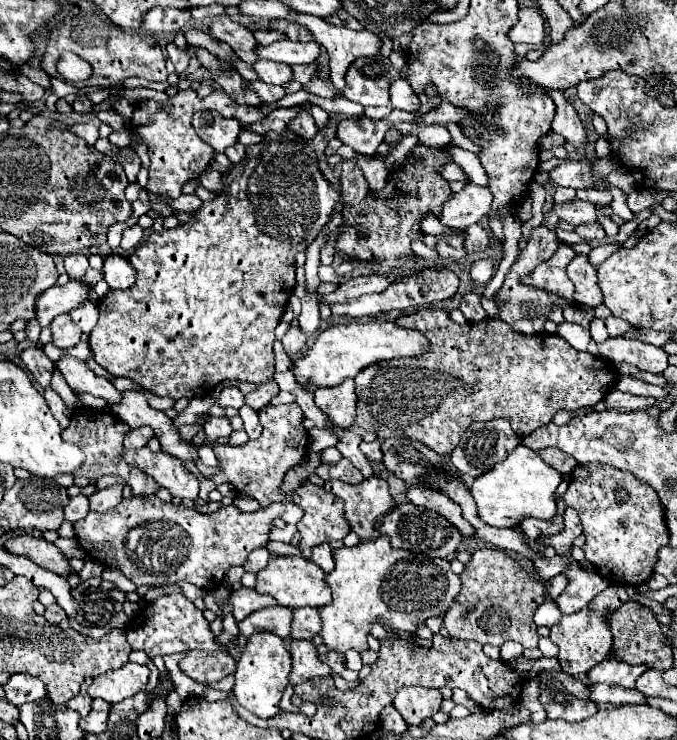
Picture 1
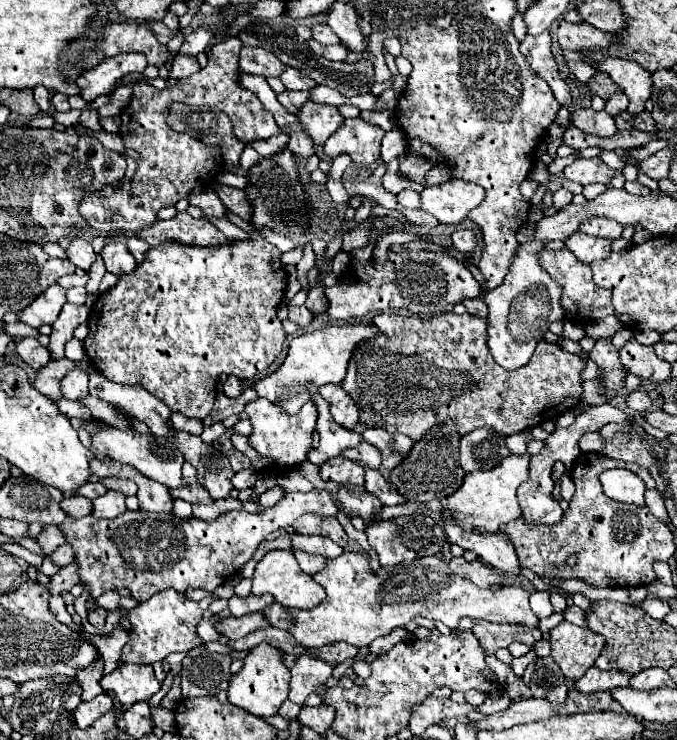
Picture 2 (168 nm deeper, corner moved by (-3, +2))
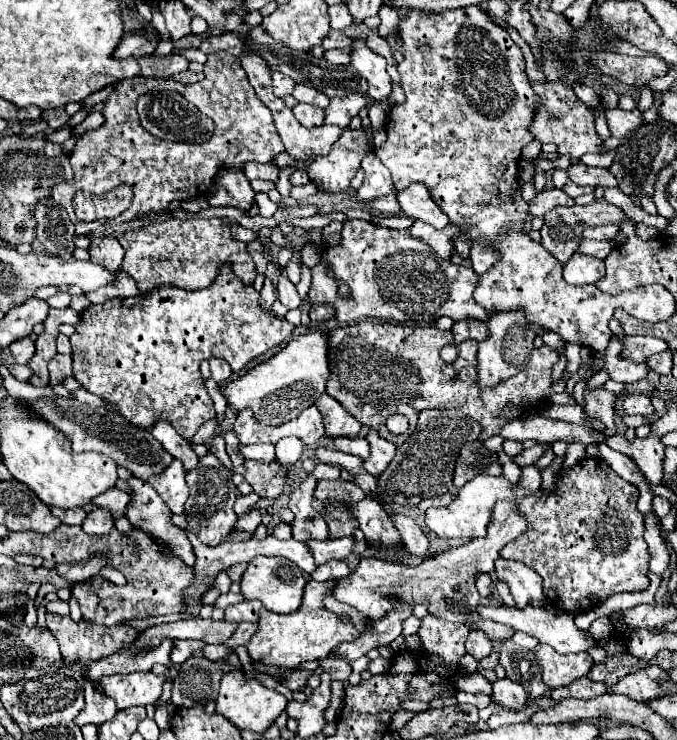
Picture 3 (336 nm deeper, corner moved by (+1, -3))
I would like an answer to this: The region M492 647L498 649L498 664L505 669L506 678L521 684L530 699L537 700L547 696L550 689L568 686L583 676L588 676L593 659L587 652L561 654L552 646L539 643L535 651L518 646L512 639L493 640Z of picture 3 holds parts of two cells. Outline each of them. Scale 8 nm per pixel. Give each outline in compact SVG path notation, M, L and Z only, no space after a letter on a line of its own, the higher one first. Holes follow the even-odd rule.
M509 638L493 640L492 647L498 649L498 664L505 669L508 680L521 684L530 699L547 696L549 689L543 683L541 666L534 651L516 645Z
M539 643L534 653L541 666L543 683L549 690L568 686L578 678L588 676L594 666L587 652L561 654L552 646Z

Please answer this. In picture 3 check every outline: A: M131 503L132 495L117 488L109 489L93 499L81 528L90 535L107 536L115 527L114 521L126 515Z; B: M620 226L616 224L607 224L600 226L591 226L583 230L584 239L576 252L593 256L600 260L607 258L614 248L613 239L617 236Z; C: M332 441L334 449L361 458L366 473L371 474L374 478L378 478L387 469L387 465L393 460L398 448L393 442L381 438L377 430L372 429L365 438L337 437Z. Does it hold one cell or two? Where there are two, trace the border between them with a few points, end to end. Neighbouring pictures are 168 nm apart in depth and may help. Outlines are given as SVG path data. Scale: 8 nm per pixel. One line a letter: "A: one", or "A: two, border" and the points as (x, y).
A: two, border (92, 506), (105, 507), (113, 521)
B: two, border (584, 239), (598, 240), (612, 241)
C: two, border (366, 438), (369, 445), (369, 455), (363, 461)

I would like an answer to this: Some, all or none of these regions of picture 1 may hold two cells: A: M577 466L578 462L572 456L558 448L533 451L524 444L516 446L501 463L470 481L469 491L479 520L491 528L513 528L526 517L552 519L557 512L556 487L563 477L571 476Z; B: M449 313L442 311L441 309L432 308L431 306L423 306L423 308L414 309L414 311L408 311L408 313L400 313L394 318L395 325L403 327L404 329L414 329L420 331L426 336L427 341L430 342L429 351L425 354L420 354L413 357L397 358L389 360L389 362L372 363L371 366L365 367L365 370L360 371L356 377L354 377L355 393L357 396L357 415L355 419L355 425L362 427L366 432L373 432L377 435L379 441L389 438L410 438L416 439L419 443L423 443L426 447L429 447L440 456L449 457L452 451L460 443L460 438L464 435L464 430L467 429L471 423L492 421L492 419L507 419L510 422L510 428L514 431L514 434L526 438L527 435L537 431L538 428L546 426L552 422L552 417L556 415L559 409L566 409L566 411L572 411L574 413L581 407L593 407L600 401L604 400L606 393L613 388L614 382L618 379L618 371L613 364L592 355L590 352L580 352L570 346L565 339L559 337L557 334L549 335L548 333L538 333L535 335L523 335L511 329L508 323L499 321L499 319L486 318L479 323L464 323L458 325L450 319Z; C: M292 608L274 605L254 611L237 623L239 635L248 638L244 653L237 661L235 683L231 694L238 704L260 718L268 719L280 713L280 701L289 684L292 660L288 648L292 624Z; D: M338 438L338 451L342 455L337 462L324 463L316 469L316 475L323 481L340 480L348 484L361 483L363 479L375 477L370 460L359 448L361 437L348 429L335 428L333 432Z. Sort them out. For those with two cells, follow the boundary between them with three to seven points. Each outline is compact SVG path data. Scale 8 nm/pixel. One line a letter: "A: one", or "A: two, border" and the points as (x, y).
A: two, border (537, 451), (537, 454), (547, 464), (555, 468), (563, 476)
B: one
C: two, border (248, 638), (255, 632), (266, 631), (273, 632), (287, 641)
D: two, border (342, 458), (347, 458), (364, 478)

